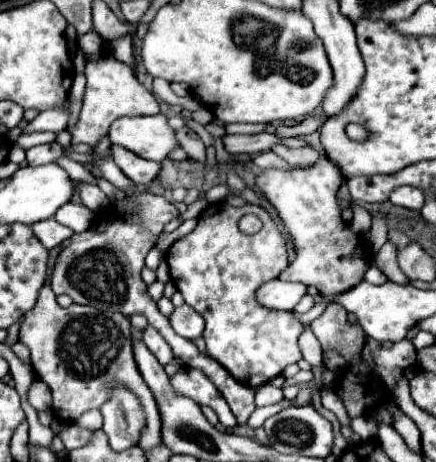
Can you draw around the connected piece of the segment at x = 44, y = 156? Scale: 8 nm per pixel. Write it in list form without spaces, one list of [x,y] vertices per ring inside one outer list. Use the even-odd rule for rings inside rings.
[[[49,143],[49,145],[37,145],[27,149],[27,161],[29,165],[47,165],[47,163],[57,163],[59,157],[65,157],[63,147],[59,143]],[[59,147],[59,153],[57,153]]]

